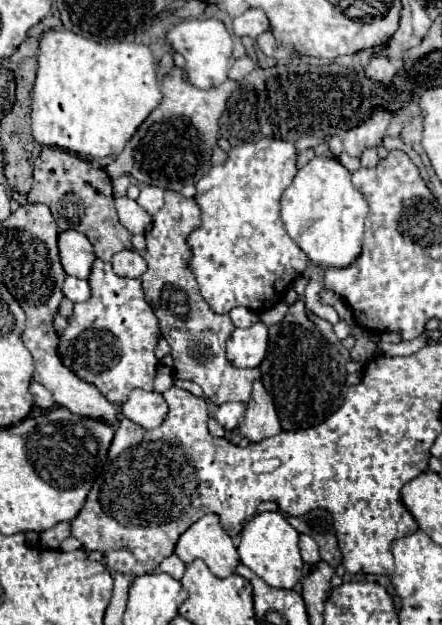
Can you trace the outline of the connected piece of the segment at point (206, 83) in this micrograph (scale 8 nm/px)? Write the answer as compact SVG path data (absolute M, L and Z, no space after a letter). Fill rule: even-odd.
M204 18L204 20L184 20L178 26L174 26L166 38L172 44L172 50L182 54L186 60L186 74L190 84L194 84L196 88L208 90L214 88L218 84L222 84L224 80L228 80L228 70L234 64L234 56L232 56L232 38L226 30L226 26L220 20L212 20L212 18Z

